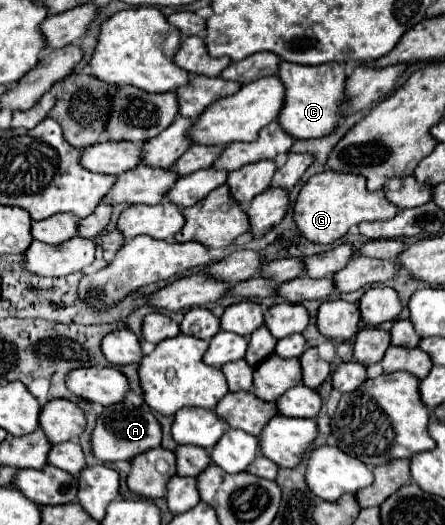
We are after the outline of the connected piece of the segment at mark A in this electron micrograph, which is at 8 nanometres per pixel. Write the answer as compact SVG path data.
M123 402L107 406L99 412L95 428L91 432L91 450L95 458L99 458L101 462L131 460L141 452L157 448L159 444L161 444L161 426L147 406L129 408Z

